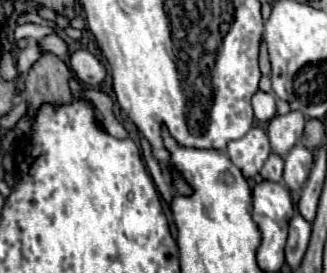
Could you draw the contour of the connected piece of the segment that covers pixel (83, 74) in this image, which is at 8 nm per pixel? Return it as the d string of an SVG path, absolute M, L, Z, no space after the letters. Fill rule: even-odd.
M87 50L73 52L69 68L73 70L73 74L79 82L83 82L85 86L91 86L91 88L97 88L105 78L103 64L95 56L91 56Z

